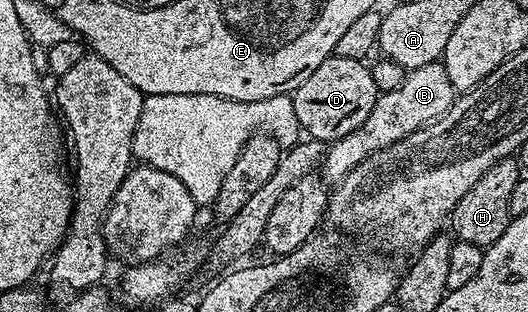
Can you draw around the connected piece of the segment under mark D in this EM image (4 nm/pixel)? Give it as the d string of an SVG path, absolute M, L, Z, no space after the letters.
M327 58L302 84L291 93L294 116L298 116L301 131L309 139L331 144L342 136L350 136L354 128L362 128L366 116L374 108L378 91L371 69L361 60Z

